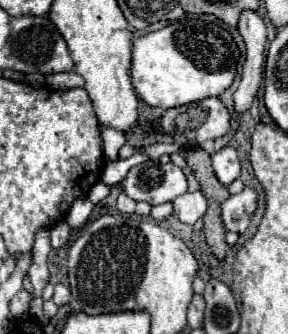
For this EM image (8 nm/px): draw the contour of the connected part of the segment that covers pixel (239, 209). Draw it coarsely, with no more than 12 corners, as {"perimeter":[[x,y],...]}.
{"perimeter":[[245,187],[221,203],[225,229],[243,233],[257,209],[257,191]]}

